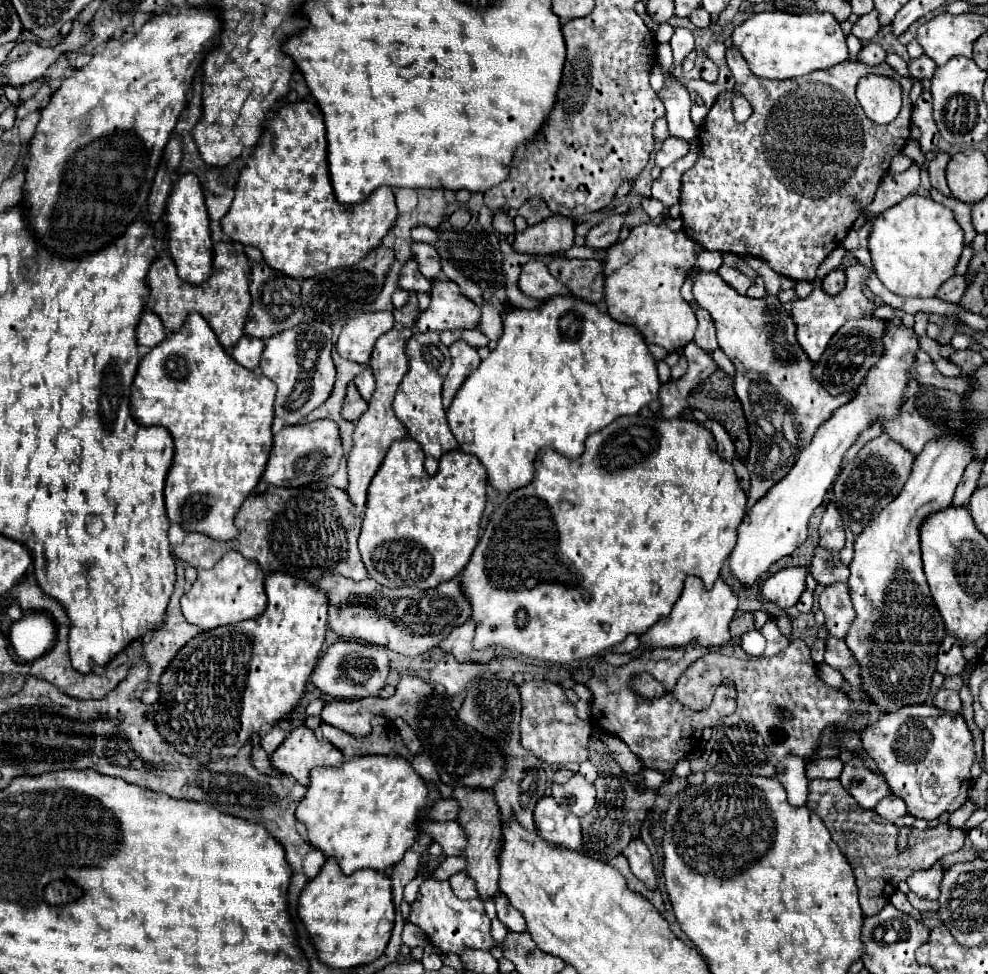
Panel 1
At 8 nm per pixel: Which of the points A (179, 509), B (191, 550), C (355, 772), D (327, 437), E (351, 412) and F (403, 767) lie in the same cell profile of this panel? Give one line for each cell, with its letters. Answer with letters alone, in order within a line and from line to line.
A
B
C F
D
E

